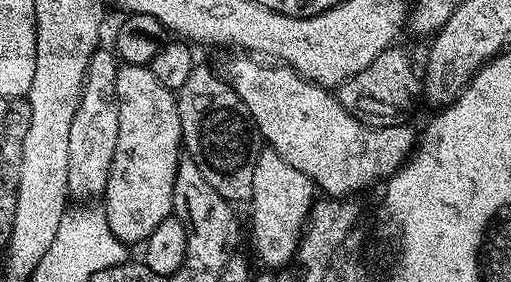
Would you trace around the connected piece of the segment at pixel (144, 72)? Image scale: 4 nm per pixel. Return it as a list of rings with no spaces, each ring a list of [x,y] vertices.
[[[126,64],[117,67],[115,96],[119,104],[119,144],[115,144],[103,209],[111,232],[120,242],[141,244],[175,210],[175,172],[183,156],[177,96],[159,84],[148,65]]]

